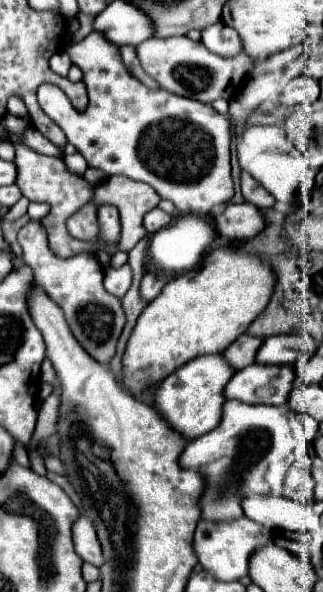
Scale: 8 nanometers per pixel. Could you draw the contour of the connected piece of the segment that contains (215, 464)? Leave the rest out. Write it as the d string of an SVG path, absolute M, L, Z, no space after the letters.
M227 400L221 424L211 432L191 440L179 460L181 466L199 470L207 480L201 518L223 522L243 516L243 494L271 494L271 488L265 482L265 464L289 456L299 444L305 444L303 432L291 426L289 414L281 406L243 404L239 400Z

